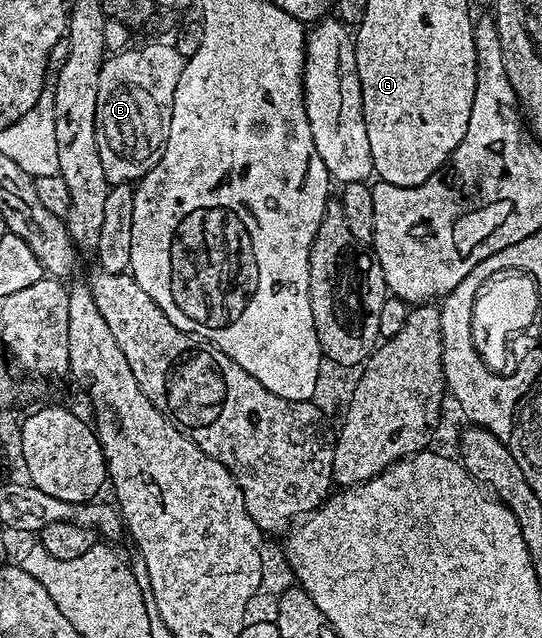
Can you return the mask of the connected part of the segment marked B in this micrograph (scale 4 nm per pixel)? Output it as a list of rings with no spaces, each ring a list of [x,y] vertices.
[[[174,42],[147,43],[144,47],[123,49],[120,55],[104,58],[97,81],[97,117],[95,132],[101,153],[101,169],[105,169],[108,184],[130,183],[148,175],[161,161],[165,145],[169,141],[169,125],[173,117],[173,97],[177,93],[177,81],[181,81],[184,60],[177,53]]]

